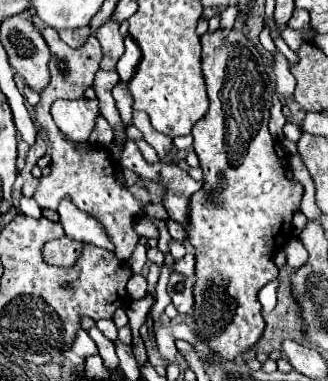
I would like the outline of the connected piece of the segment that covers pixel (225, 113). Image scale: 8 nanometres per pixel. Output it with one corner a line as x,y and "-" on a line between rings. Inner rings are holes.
218,29
216,33
206,33
202,39
202,71
204,71
204,79
206,79
206,89
208,89
208,97
210,97
210,109
206,113
204,119
200,119
194,129
192,129
192,135
194,135
194,151
196,155
200,157
200,163
202,163
202,171
204,171
204,185
202,189
192,197
190,201
190,225
186,227
188,231
188,241
190,245
196,249
196,285
194,285
194,297
196,297
196,305
194,305
194,315
196,315
196,333
200,335
200,339
204,343
208,343
208,347
224,357
224,359
238,359
246,349
250,349
262,335
264,331
264,319
262,319
262,307
260,307
260,301
258,301
258,291
270,283
272,279
278,277
278,267
274,265
272,257
278,249
282,249
286,245
286,241
290,239
292,235
292,215
298,211
300,207
300,201
302,201
302,195
304,195
304,189
298,181
294,181
292,177
286,177
286,171
288,171
288,163
286,161
280,161
278,153
276,153
276,139
270,135
268,131
268,119
270,119
270,107
272,107
272,91
270,91
270,77
268,77
268,69
266,69
266,63
262,61
262,55
260,51
244,37
242,31
238,29
230,29
230,31
222,31

